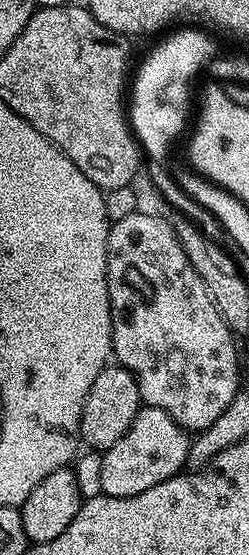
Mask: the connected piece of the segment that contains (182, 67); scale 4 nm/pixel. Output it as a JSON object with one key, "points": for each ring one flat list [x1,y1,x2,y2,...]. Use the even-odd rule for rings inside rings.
{"points":[[194,26,174,28,143,59,134,70,129,87,127,116,138,144,148,159,149,175,164,199,175,207,184,218,200,226,213,241,222,242,225,234,217,218,209,210,189,197,167,171,165,163,171,153,173,141,182,133,189,115,191,83,209,65,218,50,206,30],[150,159,150,163,149,163]]}

